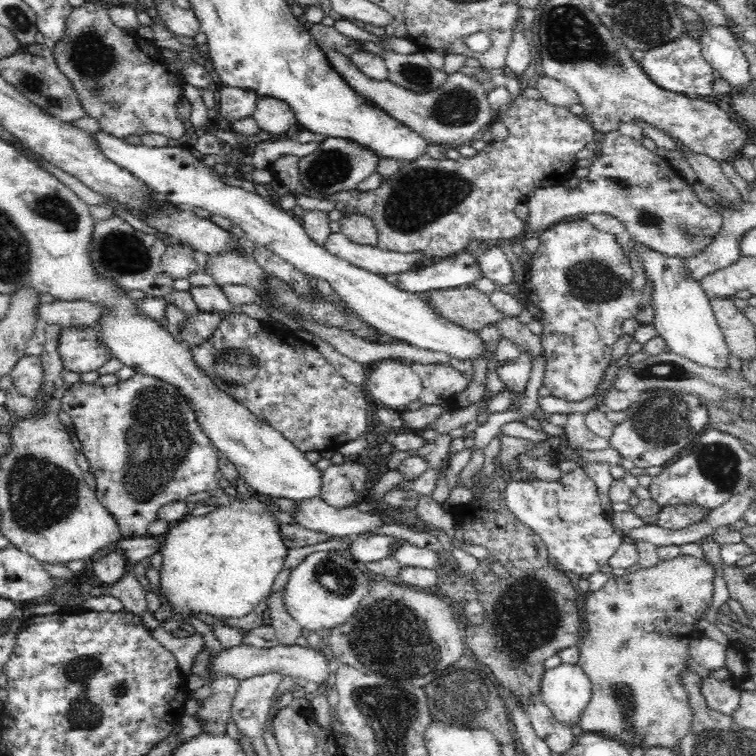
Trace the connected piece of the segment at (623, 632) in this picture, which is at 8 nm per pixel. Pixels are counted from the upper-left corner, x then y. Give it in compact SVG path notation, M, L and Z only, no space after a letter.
M680 554L670 559L659 559L654 566L638 566L638 570L630 570L630 573L624 573L622 576L611 575L605 585L597 591L586 592L586 622L589 628L589 635L586 635L580 642L580 656L578 665L584 669L584 672L590 678L593 690L591 699L581 714L581 728L584 731L593 733L603 733L610 740L620 741L626 750L630 751L636 745L642 745L644 752L650 748L675 748L680 739L689 732L691 722L693 721L692 703L689 702L689 693L683 684L684 672L694 672L694 662L690 662L689 646L697 638L702 638L703 634L696 628L700 622L700 617L704 616L704 610L711 607L712 594L714 594L714 567L712 563L705 559L694 556L684 556Z

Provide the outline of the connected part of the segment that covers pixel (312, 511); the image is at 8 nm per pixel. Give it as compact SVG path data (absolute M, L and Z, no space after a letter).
M320 497L296 501L291 515L297 525L340 538L375 532L378 526L384 524L383 514L377 510L368 513L352 506L338 509L326 504Z

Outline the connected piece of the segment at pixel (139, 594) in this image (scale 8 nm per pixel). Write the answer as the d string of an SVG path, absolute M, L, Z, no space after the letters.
M129 564L126 574L105 588L105 592L121 600L122 609L131 612L141 618L142 614L148 610L146 603L145 583L141 578L136 577L133 571L133 564Z

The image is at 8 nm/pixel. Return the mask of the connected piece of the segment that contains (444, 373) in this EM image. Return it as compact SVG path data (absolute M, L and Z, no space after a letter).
M414 362L410 365L423 384L419 397L423 405L453 407L456 395L466 390L470 384L470 379L462 376L462 373L452 366L422 364L421 362Z

